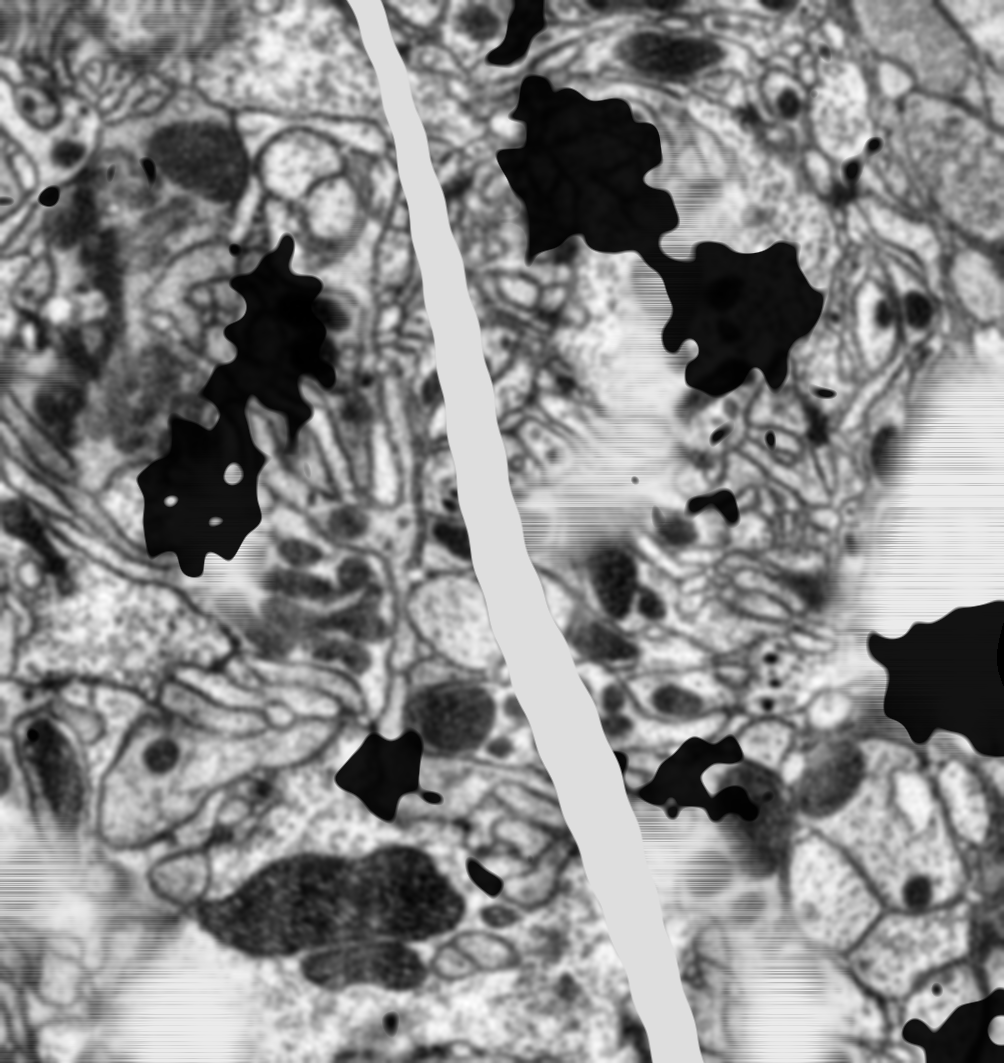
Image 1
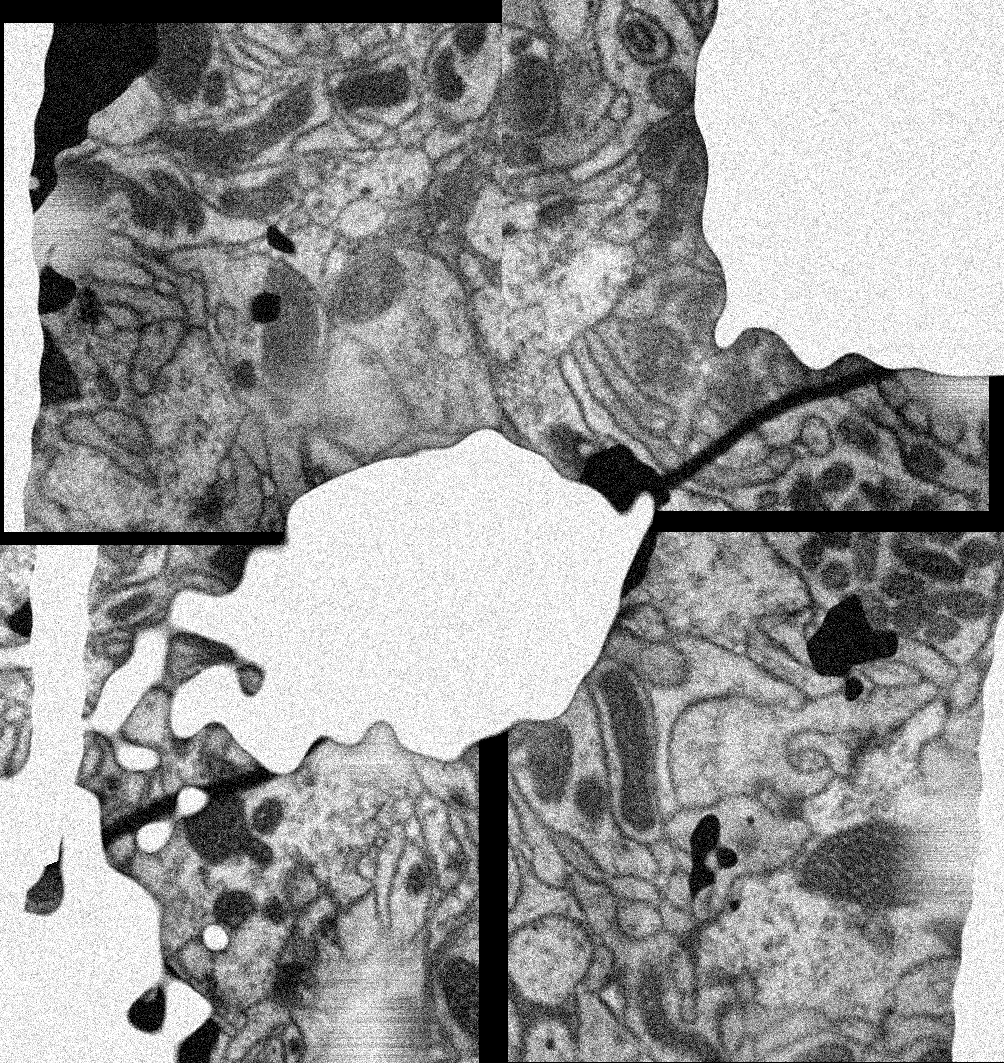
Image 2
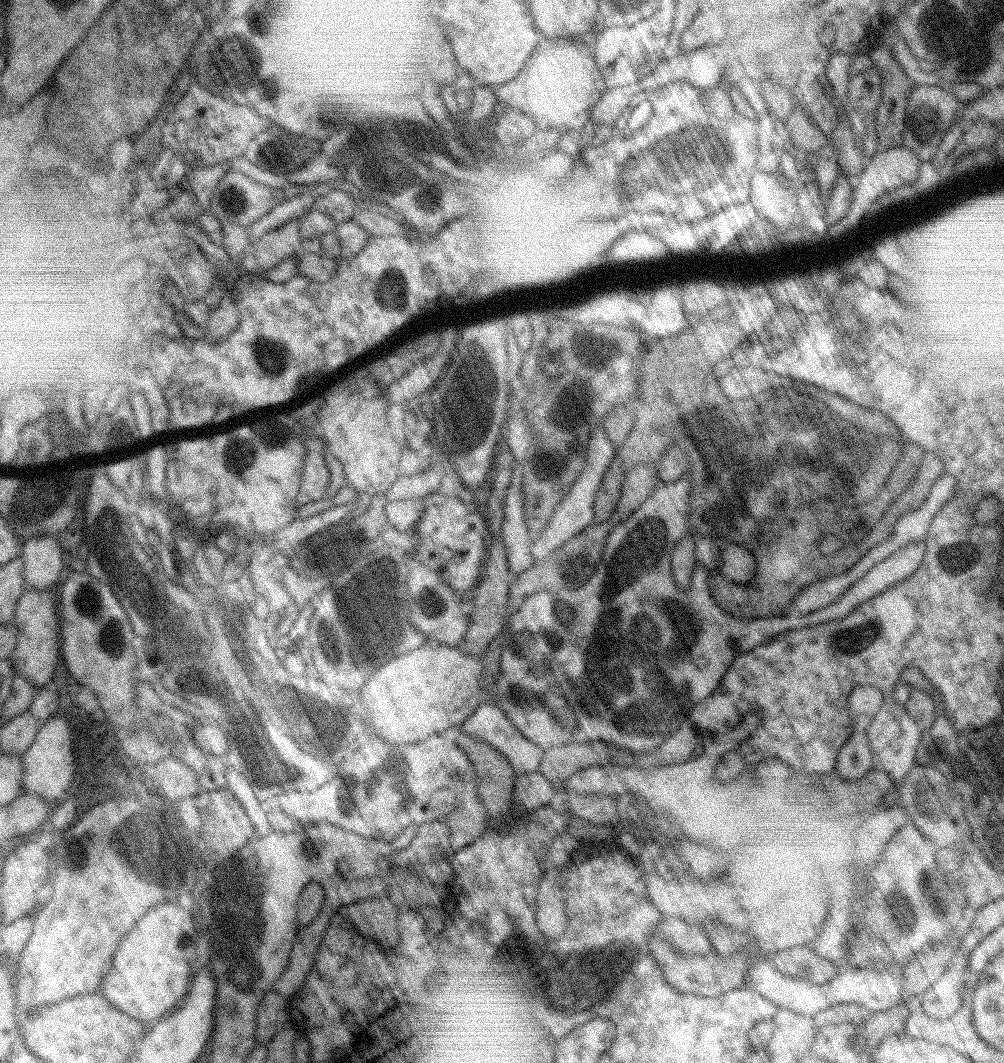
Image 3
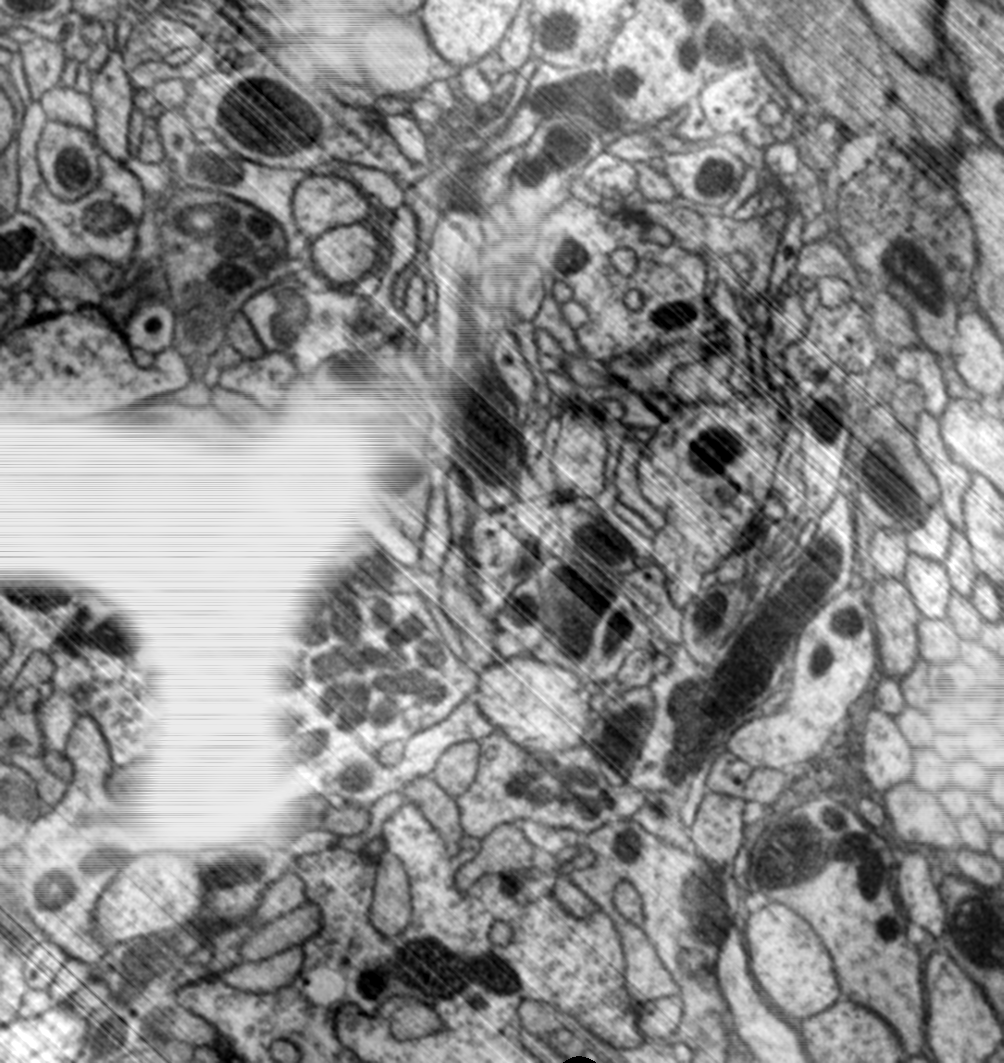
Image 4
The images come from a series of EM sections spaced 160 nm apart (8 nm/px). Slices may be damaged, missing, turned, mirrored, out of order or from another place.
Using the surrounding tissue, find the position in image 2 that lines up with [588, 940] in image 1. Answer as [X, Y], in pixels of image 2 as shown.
[192, 418]

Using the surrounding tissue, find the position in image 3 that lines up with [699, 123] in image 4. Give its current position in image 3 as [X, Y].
[258, 150]

